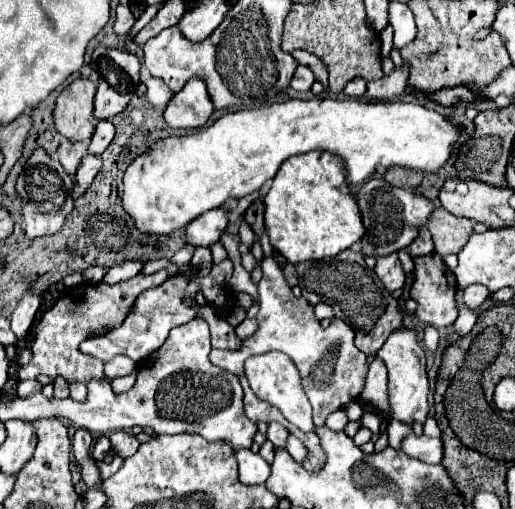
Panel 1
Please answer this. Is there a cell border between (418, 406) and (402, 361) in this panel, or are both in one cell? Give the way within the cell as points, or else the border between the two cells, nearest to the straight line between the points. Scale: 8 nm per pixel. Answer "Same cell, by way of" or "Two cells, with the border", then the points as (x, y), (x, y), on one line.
Same cell, by way of (411, 404)

